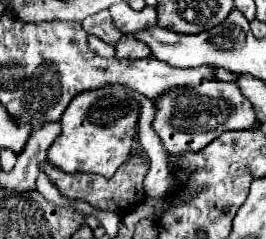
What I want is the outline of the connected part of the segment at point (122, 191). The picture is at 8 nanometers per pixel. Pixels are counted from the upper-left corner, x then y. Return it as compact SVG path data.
M137 153L135 157L125 161L123 167L111 179L105 179L105 177L99 177L99 175L89 175L89 173L75 173L75 175L71 175L71 173L61 171L59 167L53 167L49 161L41 161L39 169L43 173L47 173L47 177L57 185L59 193L65 199L87 201L93 209L111 211L111 213L117 213L119 217L125 217L127 213L131 213L147 195L145 187L143 187L143 179L145 179L145 175L149 171L149 159L143 153Z

